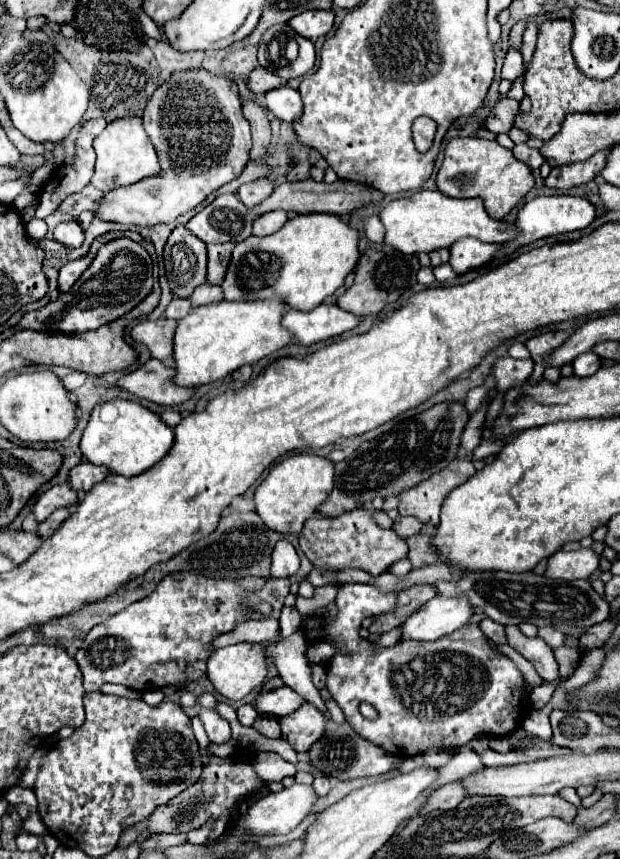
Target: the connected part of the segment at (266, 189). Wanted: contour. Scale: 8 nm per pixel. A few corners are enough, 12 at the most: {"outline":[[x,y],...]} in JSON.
{"outline":[[263,177],[239,187],[239,199],[247,209],[273,193],[273,183]]}

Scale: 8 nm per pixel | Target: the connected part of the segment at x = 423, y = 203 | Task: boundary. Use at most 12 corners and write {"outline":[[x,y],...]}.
{"outline":[[417,191],[383,207],[385,243],[431,253],[463,237],[507,243],[517,227],[481,199]]}

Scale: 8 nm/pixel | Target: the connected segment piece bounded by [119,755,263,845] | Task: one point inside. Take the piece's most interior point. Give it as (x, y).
(224, 781)

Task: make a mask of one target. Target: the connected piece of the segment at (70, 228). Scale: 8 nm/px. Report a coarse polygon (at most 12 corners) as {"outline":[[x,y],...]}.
{"outline":[[77,221],[55,227],[55,241],[81,247],[85,235]]}

